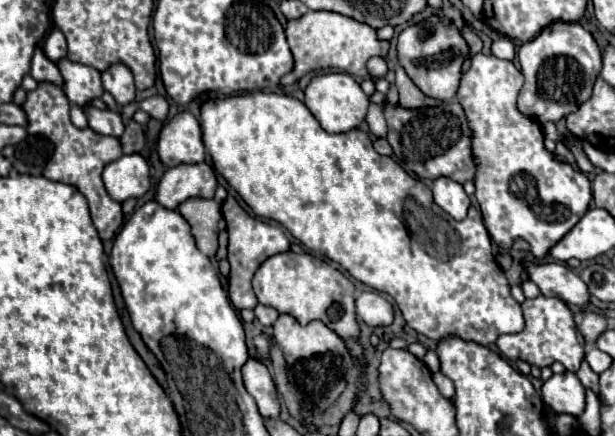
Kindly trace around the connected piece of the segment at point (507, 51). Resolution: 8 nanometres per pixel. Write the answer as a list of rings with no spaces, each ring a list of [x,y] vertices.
[[[505,38],[505,40],[496,40],[492,43],[492,55],[496,55],[498,59],[514,59],[514,45],[513,43]]]

